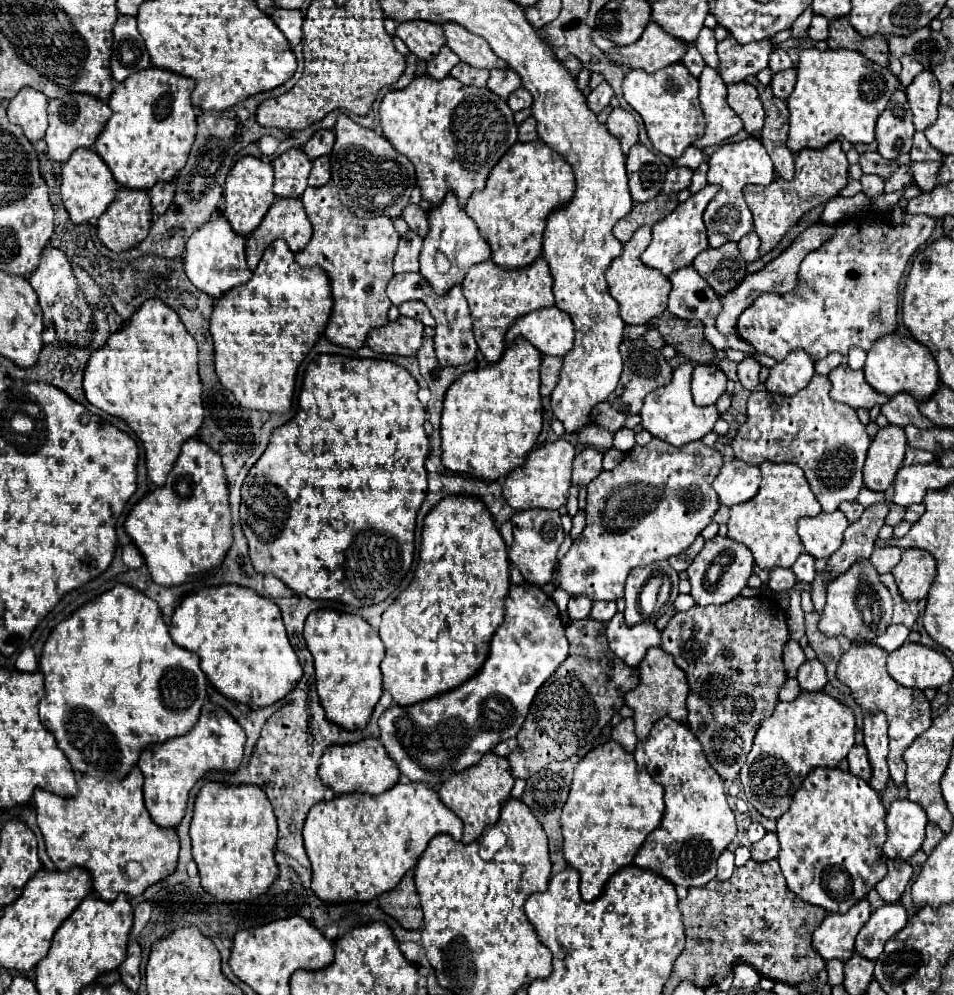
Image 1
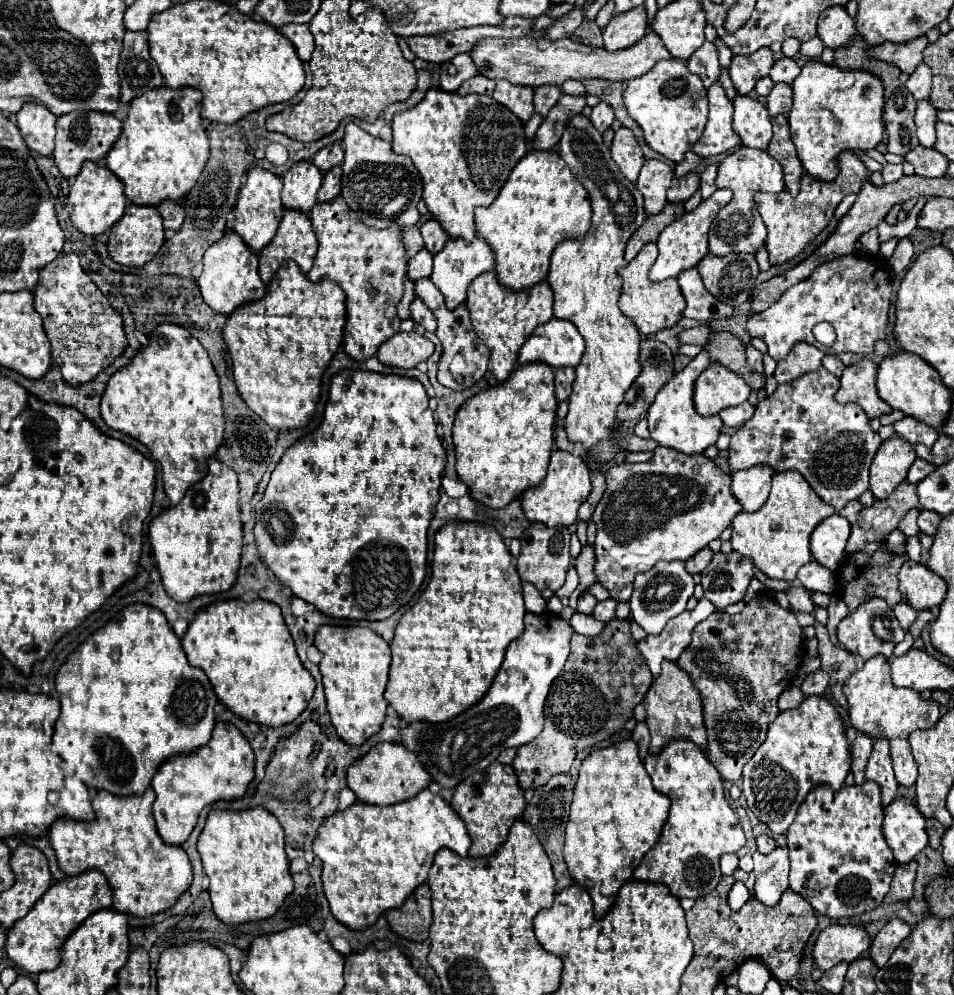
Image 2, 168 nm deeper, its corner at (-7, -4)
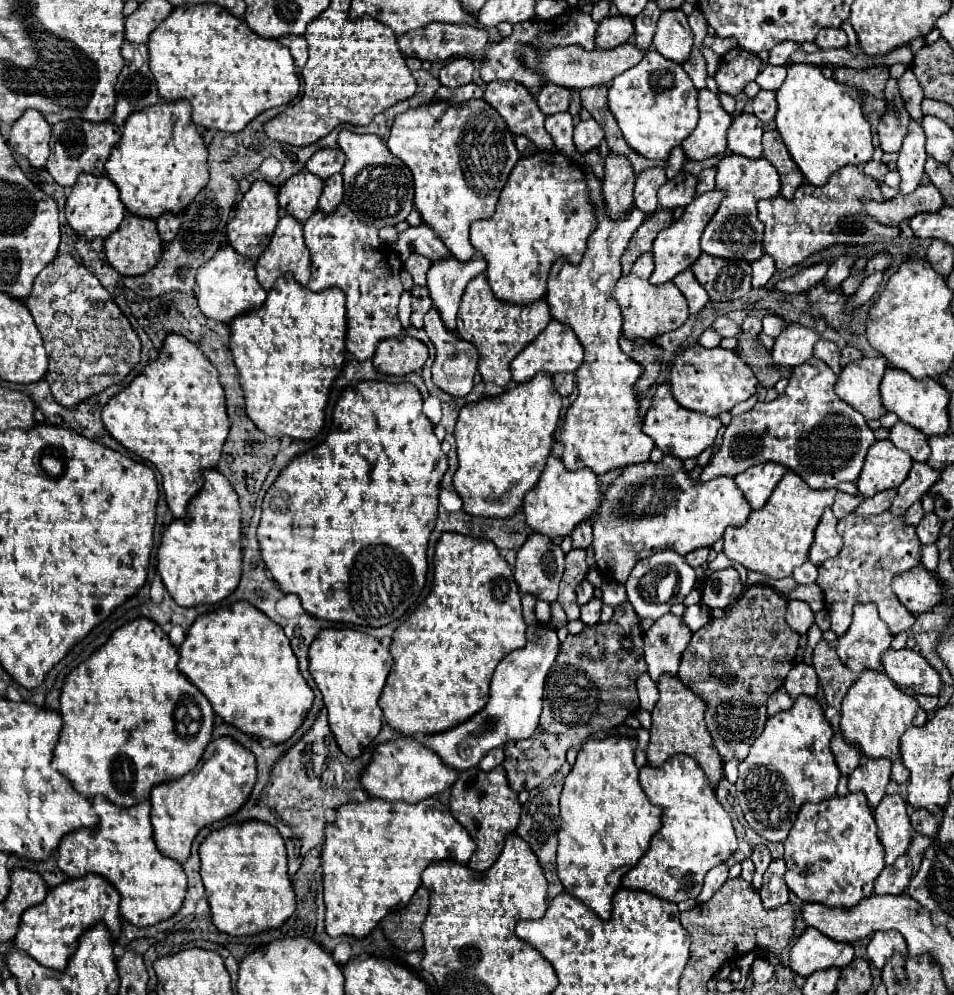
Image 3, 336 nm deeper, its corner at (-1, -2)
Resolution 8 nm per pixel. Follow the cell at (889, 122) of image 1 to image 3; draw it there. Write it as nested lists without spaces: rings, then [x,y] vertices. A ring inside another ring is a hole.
[[[890,78],[886,84],[886,112],[882,114],[878,124],[880,148],[884,152],[898,152],[902,148],[902,140],[908,132],[908,122],[910,116],[906,114],[898,84]]]

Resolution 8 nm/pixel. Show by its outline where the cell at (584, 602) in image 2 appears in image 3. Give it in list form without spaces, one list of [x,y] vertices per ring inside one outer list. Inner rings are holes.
[[[580,582],[580,586],[576,588],[576,600],[578,600],[578,606],[584,606],[586,602],[590,602],[594,596],[594,586],[590,582]]]

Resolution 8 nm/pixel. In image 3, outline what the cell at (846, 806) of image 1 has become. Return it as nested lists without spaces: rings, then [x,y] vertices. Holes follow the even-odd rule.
[[[850,792],[818,804],[804,802],[788,838],[784,840],[784,862],[786,884],[802,902],[850,908],[862,898],[872,896],[874,880],[886,864],[866,794]]]

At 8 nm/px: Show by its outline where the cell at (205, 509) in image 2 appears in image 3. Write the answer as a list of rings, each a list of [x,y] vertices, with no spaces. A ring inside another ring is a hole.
[[[218,470],[202,472],[204,486],[188,504],[184,518],[172,520],[162,530],[162,540],[156,552],[158,574],[174,598],[182,606],[212,604],[234,592],[242,568],[242,526],[240,506],[232,484]]]

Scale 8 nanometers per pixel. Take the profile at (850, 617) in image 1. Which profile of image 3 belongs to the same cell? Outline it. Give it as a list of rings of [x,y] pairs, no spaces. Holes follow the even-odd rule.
[[[858,604],[848,632],[838,638],[838,656],[856,674],[864,668],[882,670],[880,656],[890,648],[892,638],[888,624],[880,620],[874,604]]]

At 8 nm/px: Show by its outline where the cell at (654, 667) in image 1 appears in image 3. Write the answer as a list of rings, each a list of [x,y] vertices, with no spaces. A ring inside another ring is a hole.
[[[662,674],[658,680],[660,698],[652,710],[652,728],[650,728],[650,742],[646,746],[648,764],[660,766],[664,760],[668,760],[674,754],[688,754],[692,756],[708,776],[710,784],[716,786],[722,778],[722,758],[718,758],[718,750],[714,748],[710,734],[704,724],[704,710],[706,702],[696,696],[680,678]]]

